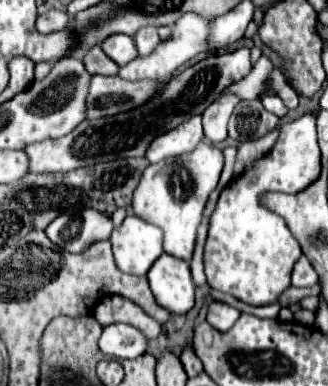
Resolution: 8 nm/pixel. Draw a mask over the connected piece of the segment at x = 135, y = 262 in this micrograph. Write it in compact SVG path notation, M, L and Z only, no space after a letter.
M129 212L123 224L113 230L109 240L117 266L127 274L147 274L153 262L165 252L163 230L141 220L133 212Z

